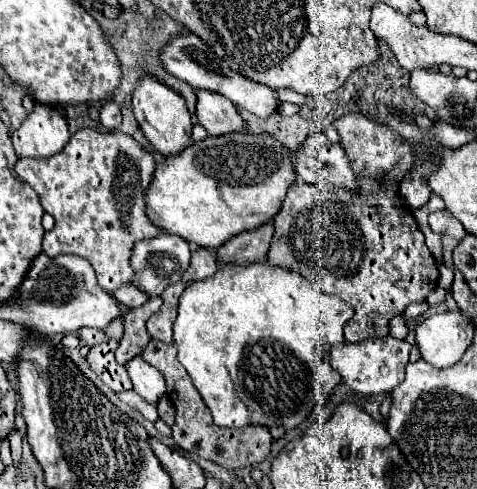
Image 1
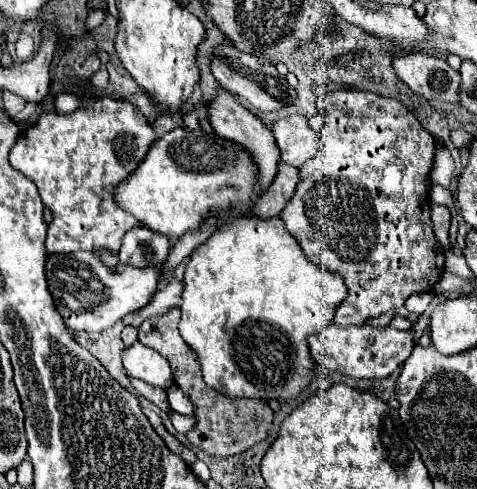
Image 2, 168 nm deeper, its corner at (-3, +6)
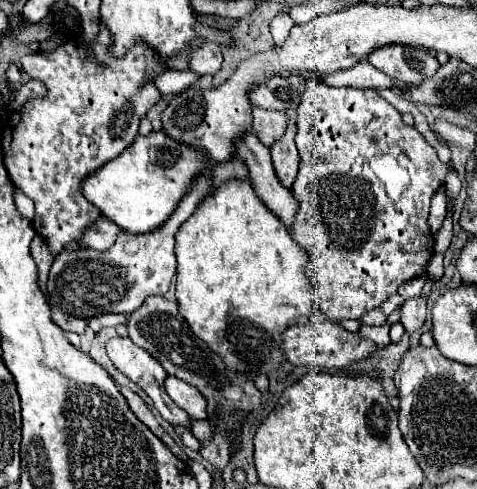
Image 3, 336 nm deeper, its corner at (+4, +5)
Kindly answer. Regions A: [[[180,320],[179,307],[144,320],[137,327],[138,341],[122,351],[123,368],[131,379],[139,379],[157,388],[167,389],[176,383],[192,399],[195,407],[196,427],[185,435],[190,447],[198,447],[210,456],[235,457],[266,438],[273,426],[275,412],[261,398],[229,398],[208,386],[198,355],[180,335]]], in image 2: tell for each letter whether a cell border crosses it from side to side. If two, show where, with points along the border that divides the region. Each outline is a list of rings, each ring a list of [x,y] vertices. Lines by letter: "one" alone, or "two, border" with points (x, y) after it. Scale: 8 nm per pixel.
A: two, border (138, 341), (155, 349), (169, 363), (174, 383)

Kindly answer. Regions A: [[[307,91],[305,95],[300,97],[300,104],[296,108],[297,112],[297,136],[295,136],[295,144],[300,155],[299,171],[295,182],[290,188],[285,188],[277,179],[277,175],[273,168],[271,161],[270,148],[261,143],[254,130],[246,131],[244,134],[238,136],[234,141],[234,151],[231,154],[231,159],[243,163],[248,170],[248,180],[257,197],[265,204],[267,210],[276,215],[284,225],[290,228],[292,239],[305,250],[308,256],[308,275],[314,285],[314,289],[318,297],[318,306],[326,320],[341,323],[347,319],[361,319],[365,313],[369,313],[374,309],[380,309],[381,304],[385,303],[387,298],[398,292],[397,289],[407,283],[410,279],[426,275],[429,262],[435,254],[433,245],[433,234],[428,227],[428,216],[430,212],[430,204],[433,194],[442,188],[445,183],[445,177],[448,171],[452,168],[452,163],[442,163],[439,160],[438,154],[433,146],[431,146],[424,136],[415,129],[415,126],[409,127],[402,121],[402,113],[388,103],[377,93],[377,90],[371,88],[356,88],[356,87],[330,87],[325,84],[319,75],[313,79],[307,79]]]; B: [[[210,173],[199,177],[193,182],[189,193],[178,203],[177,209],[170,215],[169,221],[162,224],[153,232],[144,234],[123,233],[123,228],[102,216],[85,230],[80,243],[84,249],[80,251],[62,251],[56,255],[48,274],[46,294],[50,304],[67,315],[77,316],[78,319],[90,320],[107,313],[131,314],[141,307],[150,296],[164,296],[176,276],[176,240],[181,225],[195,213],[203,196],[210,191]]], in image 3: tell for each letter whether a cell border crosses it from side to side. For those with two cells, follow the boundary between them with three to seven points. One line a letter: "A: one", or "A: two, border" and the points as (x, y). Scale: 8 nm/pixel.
A: two, border (290, 187), (290, 191), (297, 204), (291, 228)
B: two, border (122, 233), (106, 250), (84, 248)

